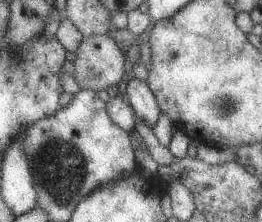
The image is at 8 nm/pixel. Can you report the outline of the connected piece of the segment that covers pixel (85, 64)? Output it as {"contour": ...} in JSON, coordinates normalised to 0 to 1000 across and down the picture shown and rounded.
{"contour":[[[416,153],[317,167],[282,234],[275,351],[305,401],[374,414],[469,360],[485,284]]]}

